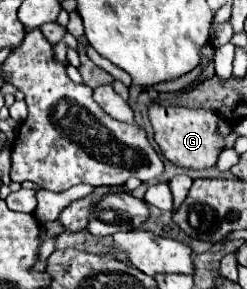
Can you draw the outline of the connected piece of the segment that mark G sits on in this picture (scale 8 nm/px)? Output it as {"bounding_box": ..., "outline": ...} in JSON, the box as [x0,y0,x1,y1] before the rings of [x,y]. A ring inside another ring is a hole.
{"bounding_box":[149,102,225,168],"outline":[[[153,102],[149,106],[149,122],[155,130],[155,142],[159,144],[163,156],[185,168],[209,168],[217,162],[219,152],[225,148],[223,138],[217,136],[217,116],[213,112],[205,110],[191,110],[191,108],[181,108],[181,106],[161,106]]]}

